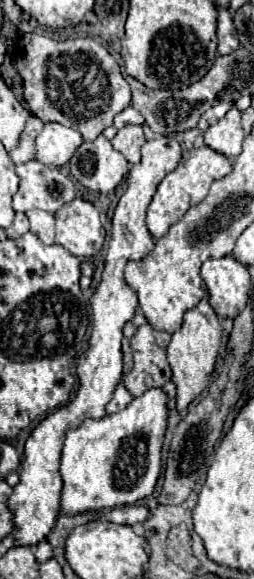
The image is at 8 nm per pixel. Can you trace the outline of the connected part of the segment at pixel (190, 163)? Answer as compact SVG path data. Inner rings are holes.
M209 146L191 148L191 150L183 152L183 156L179 160L179 166L163 178L163 182L159 184L155 196L149 204L149 210L147 210L147 228L149 228L149 232L155 238L167 234L167 228L171 224L175 224L191 206L199 204L207 196L211 182L217 180L217 178L227 176L231 170L233 170L231 160L225 154L221 154L221 152L217 152Z

